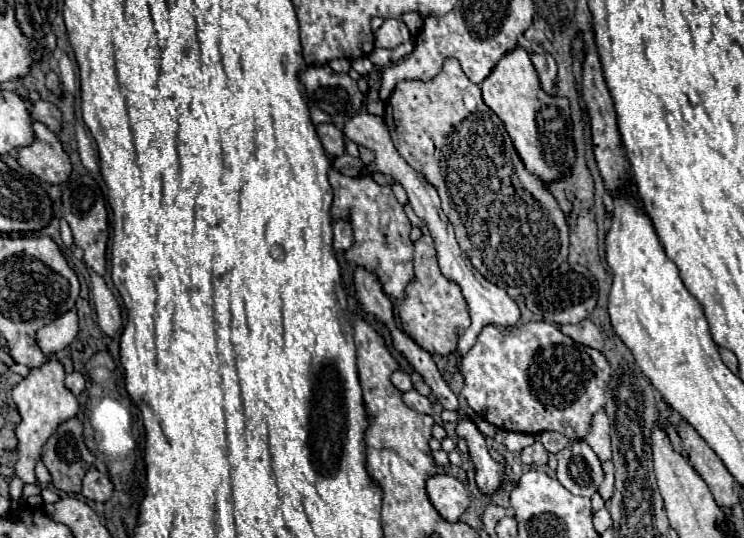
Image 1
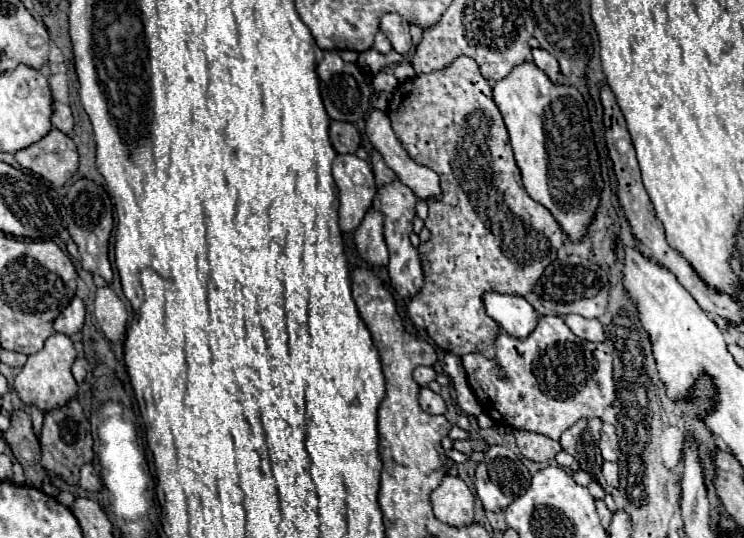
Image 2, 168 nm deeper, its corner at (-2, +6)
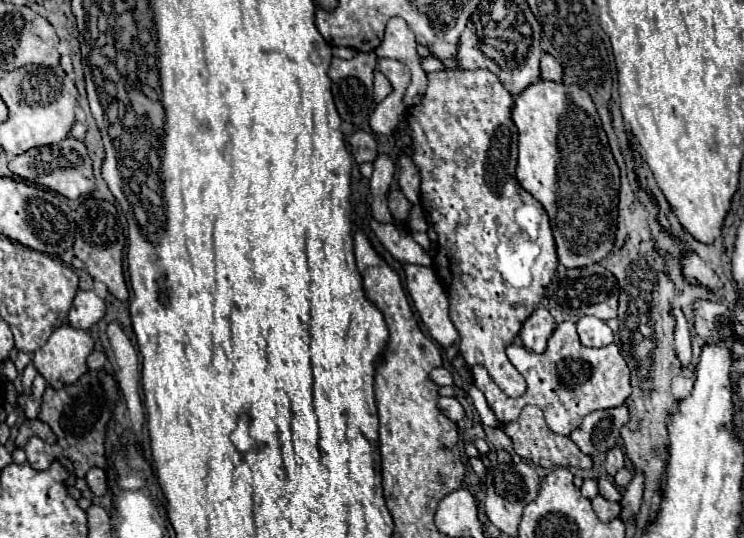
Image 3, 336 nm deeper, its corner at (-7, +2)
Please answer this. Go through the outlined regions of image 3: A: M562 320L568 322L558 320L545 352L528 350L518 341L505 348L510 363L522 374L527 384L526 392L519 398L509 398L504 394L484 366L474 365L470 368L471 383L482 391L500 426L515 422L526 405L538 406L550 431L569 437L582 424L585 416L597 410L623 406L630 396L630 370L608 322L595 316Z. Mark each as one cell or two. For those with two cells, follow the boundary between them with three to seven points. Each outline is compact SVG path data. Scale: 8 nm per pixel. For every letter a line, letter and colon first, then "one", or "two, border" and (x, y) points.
A: two, border (575, 320), (574, 324), (578, 338), (585, 345), (602, 347), (614, 343)

